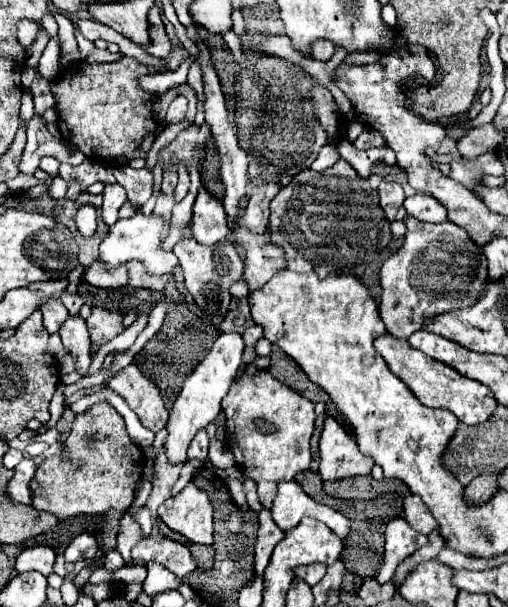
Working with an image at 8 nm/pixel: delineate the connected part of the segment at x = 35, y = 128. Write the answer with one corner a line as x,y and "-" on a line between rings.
33,115
31,121
27,123
27,147
19,165
21,173
35,173
35,169
39,167
39,159
43,155
53,155
57,161
67,163
67,165
81,165
85,161
83,155
73,157
69,147
63,141
57,141
49,129
47,129
47,121
43,119
43,115

